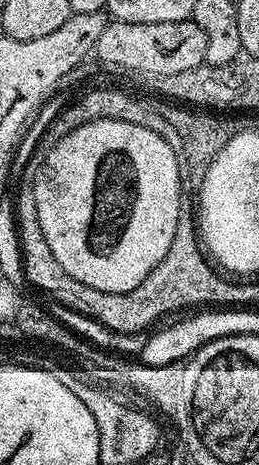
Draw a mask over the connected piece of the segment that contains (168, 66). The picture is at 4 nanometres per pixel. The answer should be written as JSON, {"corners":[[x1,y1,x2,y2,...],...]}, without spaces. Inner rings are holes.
{"corners":[[117,20,107,21,96,47,96,58,110,66,131,70,137,76,187,71,205,63,208,40,200,24,193,20,164,20,160,24,132,24]]}

